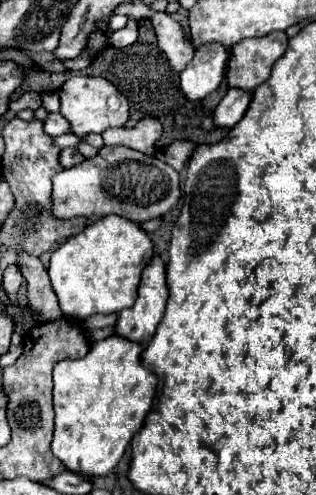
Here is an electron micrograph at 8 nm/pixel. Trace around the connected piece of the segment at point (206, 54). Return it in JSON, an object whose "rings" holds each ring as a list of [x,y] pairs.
{"rings":[[[200,48],[192,62],[180,74],[180,88],[190,102],[200,102],[212,94],[224,80],[224,64],[228,62],[226,48]]]}

